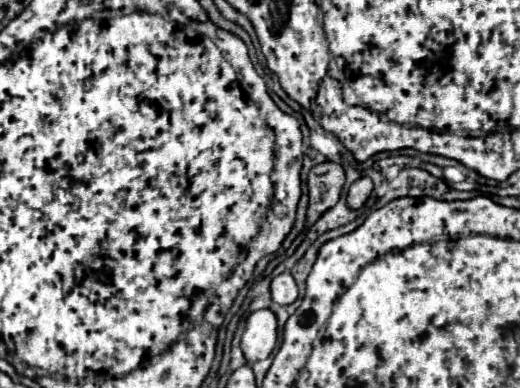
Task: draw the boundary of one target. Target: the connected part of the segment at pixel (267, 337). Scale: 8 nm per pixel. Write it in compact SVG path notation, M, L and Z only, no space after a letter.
M258 310L248 316L242 334L242 350L246 360L258 362L270 356L278 340L278 322L272 310Z

